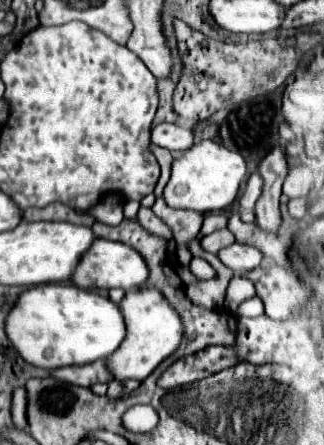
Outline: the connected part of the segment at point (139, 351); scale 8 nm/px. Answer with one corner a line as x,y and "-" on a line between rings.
152,286
128,290
120,302
120,310
126,322
126,338
118,346
118,350
108,358
108,368
118,380
134,378
142,382
154,372
154,368
164,358
168,358
180,348
180,342
184,338
184,324
176,308
168,304
166,296
162,296
162,292
158,292
158,288

